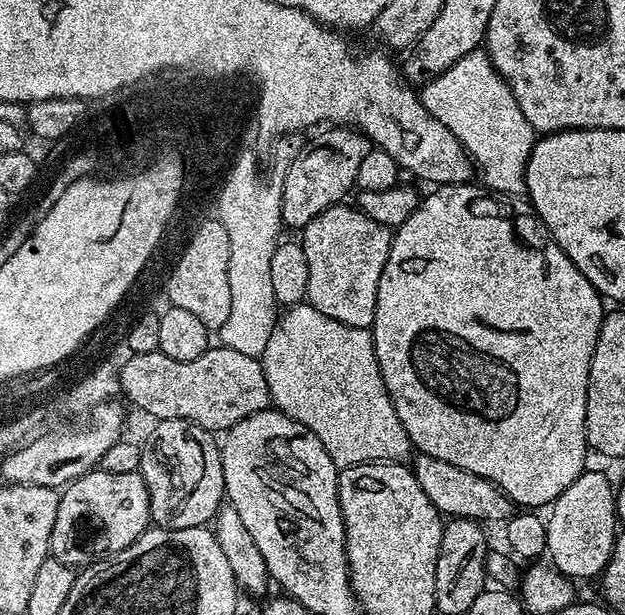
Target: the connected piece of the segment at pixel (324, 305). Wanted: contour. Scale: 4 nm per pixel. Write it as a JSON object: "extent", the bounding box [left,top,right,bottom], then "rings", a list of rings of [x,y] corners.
{"extent":[301,203,392,329],"rings":[[[340,203],[321,211],[301,230],[305,260],[309,262],[309,287],[305,298],[321,315],[349,327],[371,329],[377,311],[377,287],[385,259],[389,259],[392,230],[369,219],[354,204]]]}

